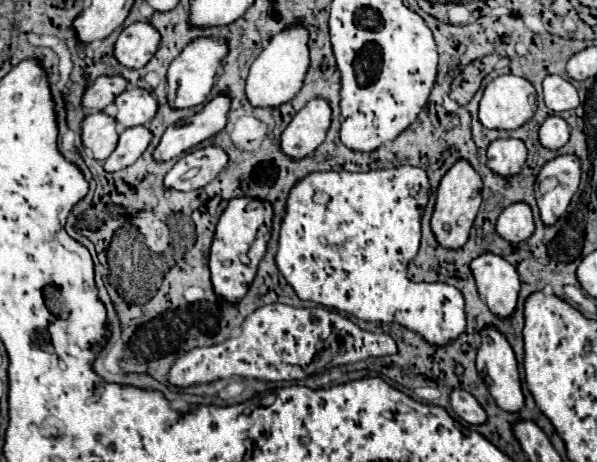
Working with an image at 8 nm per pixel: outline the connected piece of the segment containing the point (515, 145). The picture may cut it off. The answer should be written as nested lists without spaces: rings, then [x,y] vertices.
[[[500,138],[488,146],[488,168],[504,178],[516,176],[526,162],[526,146],[522,140]]]

